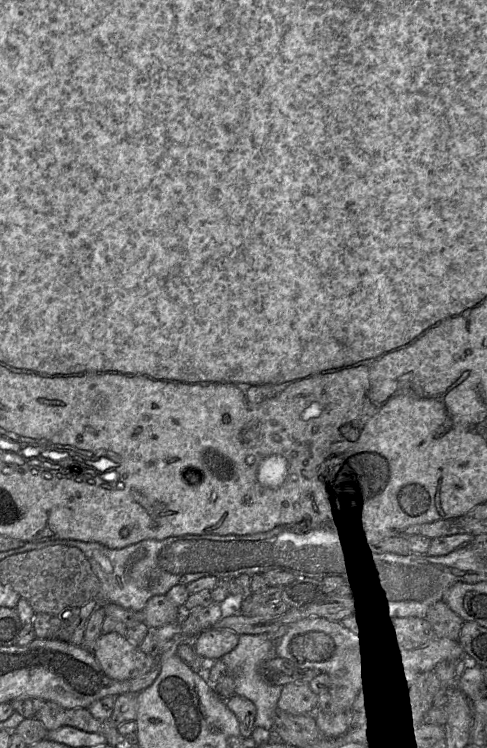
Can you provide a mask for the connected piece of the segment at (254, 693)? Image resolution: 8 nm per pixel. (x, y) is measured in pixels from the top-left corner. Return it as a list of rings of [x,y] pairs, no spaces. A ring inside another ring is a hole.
[[[266,634],[239,635],[237,646],[225,654],[221,660],[228,668],[228,673],[235,677],[234,694],[247,698],[256,707],[255,726],[268,731],[272,729],[277,712],[277,702],[283,686],[274,686],[267,683],[261,675],[261,666],[275,657],[275,645],[266,637]]]

